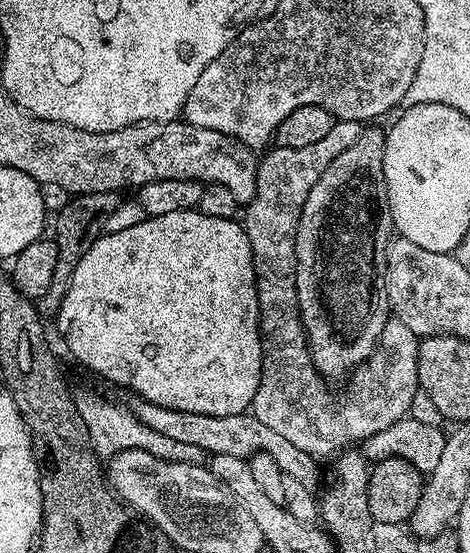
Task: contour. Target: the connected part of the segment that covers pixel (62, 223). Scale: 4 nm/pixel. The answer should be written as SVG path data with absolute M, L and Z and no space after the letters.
M85 192L71 197L70 202L55 215L56 233L54 233L54 239L58 246L58 263L54 268L50 289L38 301L41 315L52 316L59 311L66 290L69 289L69 284L72 281L74 270L78 268L82 258L89 252L90 246L99 236L103 235L108 216L117 209L121 202L121 197L116 192Z

